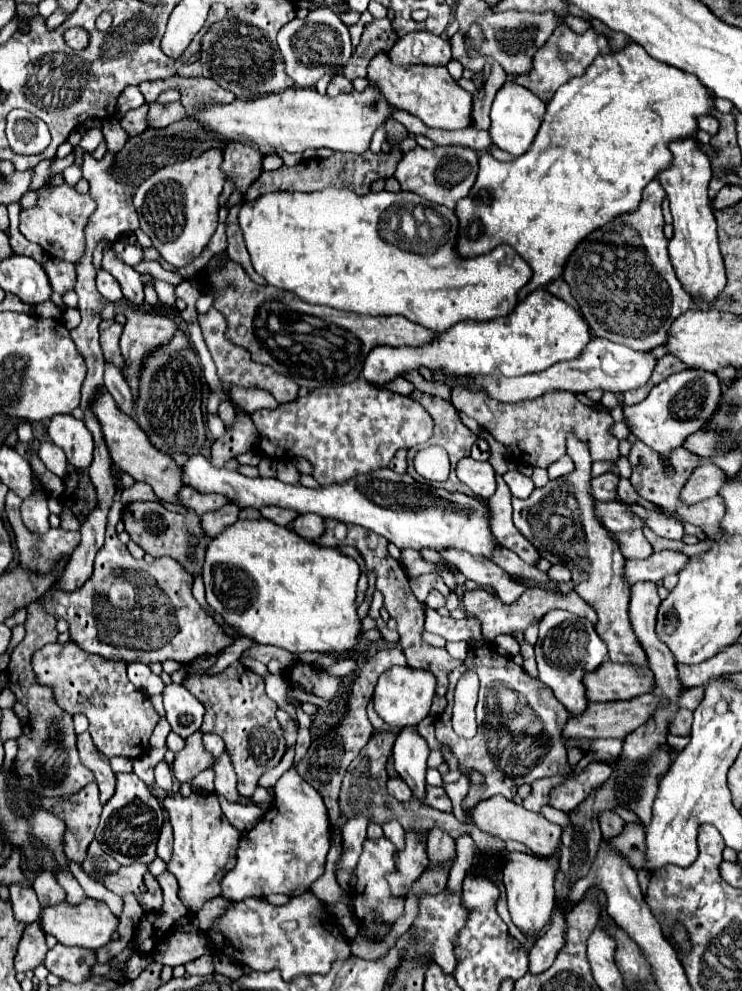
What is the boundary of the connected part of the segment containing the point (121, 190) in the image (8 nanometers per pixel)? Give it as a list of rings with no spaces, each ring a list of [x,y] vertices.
[[[85,153],[85,163],[83,163],[81,171],[83,171],[83,179],[87,179],[89,185],[91,185],[89,195],[97,203],[97,209],[89,217],[89,223],[87,223],[87,229],[85,229],[87,231],[85,255],[91,255],[91,251],[95,249],[95,245],[99,241],[107,240],[114,242],[119,237],[127,235],[127,233],[135,233],[140,227],[139,215],[135,213],[135,207],[133,207],[133,201],[131,201],[133,189],[123,185],[123,183],[117,183],[111,175],[107,175],[107,169],[111,165],[113,165],[113,153],[107,153],[101,161],[95,161],[89,153]]]

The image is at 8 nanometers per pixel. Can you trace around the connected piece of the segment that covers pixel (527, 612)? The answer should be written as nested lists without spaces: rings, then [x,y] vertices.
[[[473,589],[473,591],[465,591],[463,597],[461,597],[461,603],[463,603],[463,611],[477,619],[481,623],[481,635],[483,635],[483,641],[487,643],[493,643],[497,635],[511,635],[513,631],[527,631],[533,623],[539,623],[543,619],[545,613],[553,611],[553,609],[567,609],[579,617],[585,617],[589,619],[591,623],[597,623],[597,613],[577,595],[577,593],[567,593],[567,597],[559,597],[551,591],[545,591],[545,589],[527,589],[515,603],[503,603],[497,595],[485,591],[485,589]]]

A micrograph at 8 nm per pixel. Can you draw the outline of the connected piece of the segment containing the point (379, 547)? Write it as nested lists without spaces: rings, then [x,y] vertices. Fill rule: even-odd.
[[[327,521],[327,531],[321,539],[317,539],[319,545],[327,545],[327,547],[335,547],[335,545],[353,545],[361,551],[361,555],[365,557],[365,565],[367,565],[367,571],[373,571],[375,573],[375,589],[381,591],[383,595],[383,607],[389,611],[391,619],[397,621],[397,633],[401,637],[401,647],[403,647],[403,653],[407,657],[407,663],[415,669],[427,669],[431,671],[435,677],[437,677],[437,695],[443,697],[447,693],[447,685],[449,685],[449,673],[457,667],[461,667],[463,663],[453,659],[447,649],[441,649],[441,647],[431,647],[429,643],[425,643],[421,639],[421,633],[423,633],[423,621],[425,621],[425,615],[423,615],[423,609],[425,605],[419,603],[409,587],[409,577],[405,573],[405,569],[401,567],[399,561],[395,561],[389,553],[387,553],[387,539],[385,537],[379,537],[377,533],[371,533],[369,529],[363,529],[359,525],[347,525],[347,535],[343,539],[337,539],[335,537],[335,527],[337,527],[337,521]]]

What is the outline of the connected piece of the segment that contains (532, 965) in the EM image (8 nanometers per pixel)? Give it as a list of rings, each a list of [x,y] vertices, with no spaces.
[[[555,917],[553,927],[529,951],[529,971],[533,975],[539,975],[553,965],[557,951],[563,947],[563,929],[563,917]]]

